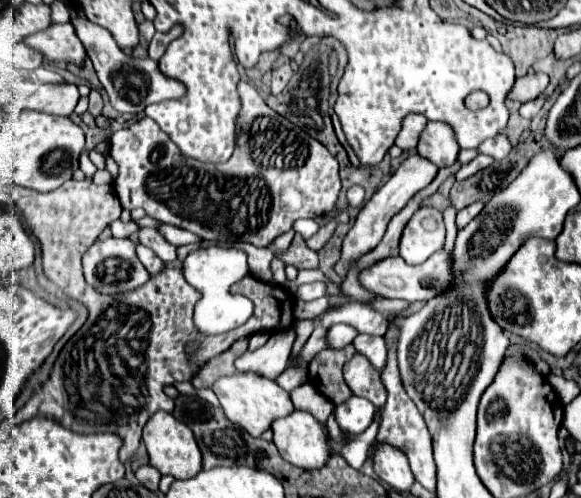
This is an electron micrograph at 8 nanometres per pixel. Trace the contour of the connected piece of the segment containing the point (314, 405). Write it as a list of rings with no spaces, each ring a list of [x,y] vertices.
[[[310,382],[294,388],[290,396],[292,396],[294,408],[310,412],[320,424],[326,424],[330,412],[334,410],[334,404],[328,402],[328,398],[324,398],[324,394],[320,394]]]

